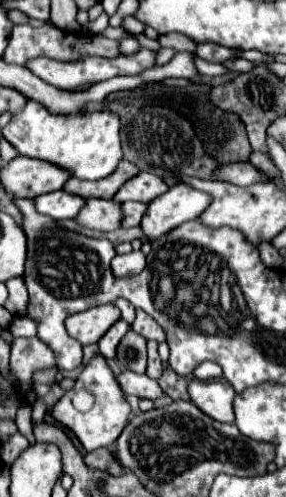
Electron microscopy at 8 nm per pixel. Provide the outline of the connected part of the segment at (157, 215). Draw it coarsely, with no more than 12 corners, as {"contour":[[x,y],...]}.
{"contour":[[177,183],[149,203],[141,229],[151,241],[197,219],[211,195]]}

